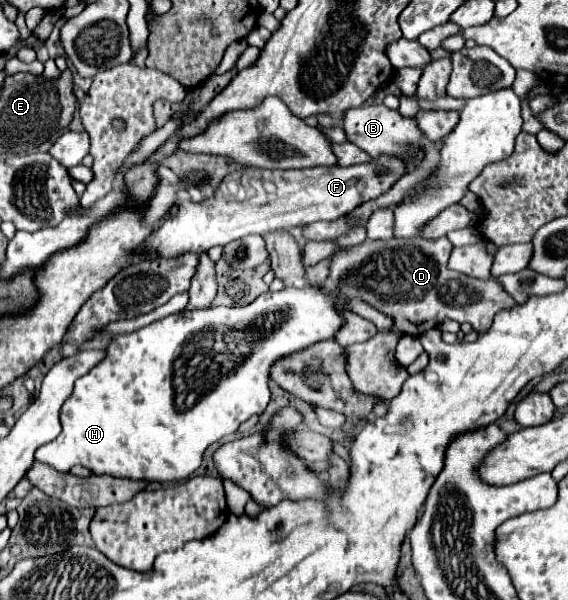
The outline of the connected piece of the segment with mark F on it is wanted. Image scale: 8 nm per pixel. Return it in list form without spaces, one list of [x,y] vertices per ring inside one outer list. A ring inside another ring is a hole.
[[[381,155],[371,163],[351,167],[335,165],[289,171],[259,171],[257,167],[245,167],[229,173],[211,199],[203,203],[181,199],[177,213],[147,239],[145,247],[155,251],[151,259],[175,257],[183,251],[201,253],[213,245],[227,245],[251,233],[263,235],[267,231],[303,227],[315,221],[335,221],[361,203],[389,191],[391,185],[405,175],[405,165],[407,163],[401,159]]]

